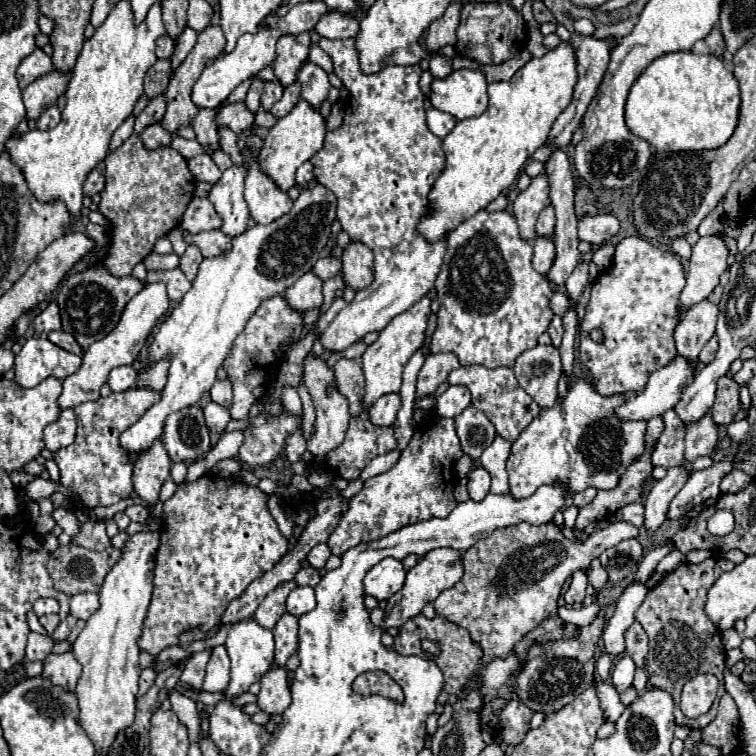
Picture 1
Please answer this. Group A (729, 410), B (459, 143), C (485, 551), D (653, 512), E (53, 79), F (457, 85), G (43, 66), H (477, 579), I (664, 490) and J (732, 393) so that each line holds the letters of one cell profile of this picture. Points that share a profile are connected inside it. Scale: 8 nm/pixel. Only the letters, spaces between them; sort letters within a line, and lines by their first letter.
A J
B
C H
D I
E
F
G

